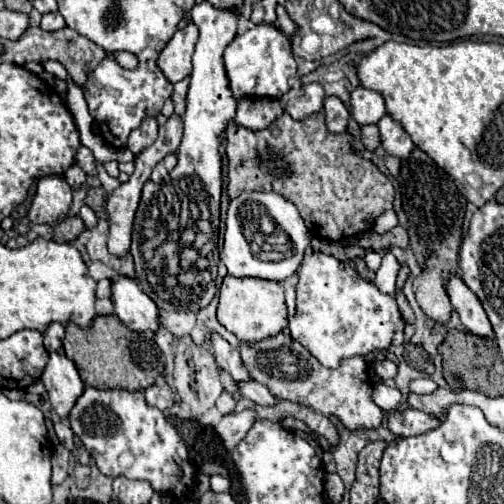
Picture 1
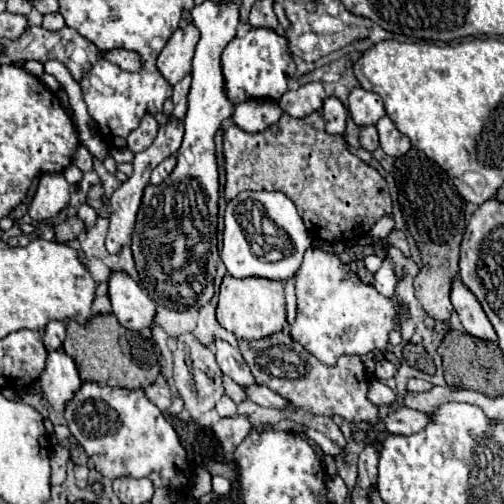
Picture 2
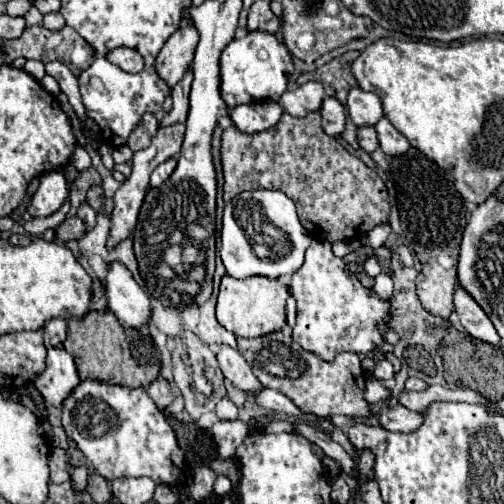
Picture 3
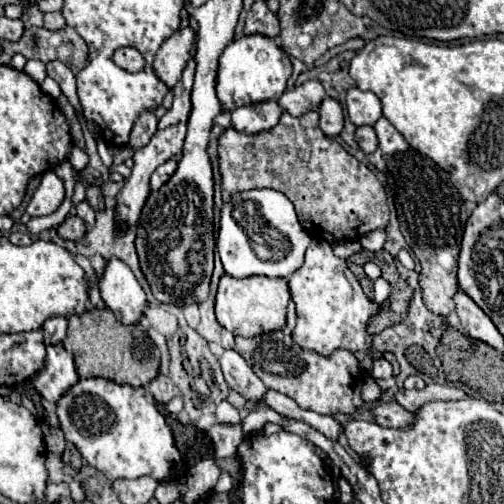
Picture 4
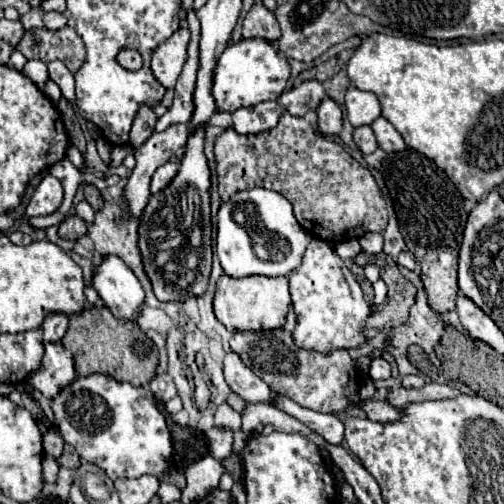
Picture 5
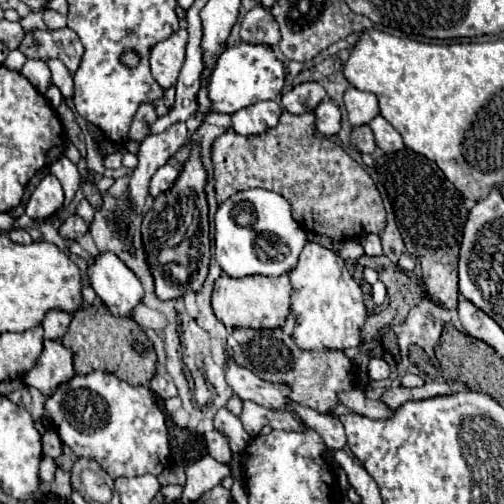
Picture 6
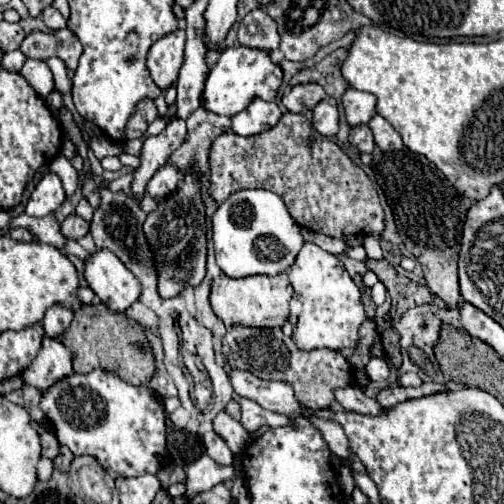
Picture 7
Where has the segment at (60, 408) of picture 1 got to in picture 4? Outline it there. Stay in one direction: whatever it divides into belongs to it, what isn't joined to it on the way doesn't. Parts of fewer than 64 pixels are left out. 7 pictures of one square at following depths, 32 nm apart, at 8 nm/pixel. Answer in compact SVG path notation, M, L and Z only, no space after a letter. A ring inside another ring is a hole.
M56 344L48 346L44 370L40 370L32 378L32 384L48 402L56 404L56 400L60 400L60 396L64 396L64 392L68 392L68 388L76 384L76 380L78 374L72 354L66 352L62 344Z

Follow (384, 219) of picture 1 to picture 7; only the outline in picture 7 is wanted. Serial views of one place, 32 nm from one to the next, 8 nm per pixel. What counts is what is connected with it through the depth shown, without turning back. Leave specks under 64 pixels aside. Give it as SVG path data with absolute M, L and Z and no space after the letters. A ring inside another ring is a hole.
M366 236L362 240L362 246L366 248L368 258L382 258L382 248L380 248L380 242L376 236Z

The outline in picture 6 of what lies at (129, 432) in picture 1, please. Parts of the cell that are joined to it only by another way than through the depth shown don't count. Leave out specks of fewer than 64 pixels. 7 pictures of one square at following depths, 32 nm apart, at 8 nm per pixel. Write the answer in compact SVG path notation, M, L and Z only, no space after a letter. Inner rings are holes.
M92 372L86 376L74 376L70 382L60 384L56 392L46 402L48 412L58 428L58 434L66 446L70 446L76 456L90 458L100 464L110 478L120 476L142 476L154 474L158 476L164 470L164 462L170 456L170 442L168 442L168 428L166 416L158 406L158 400L152 390L144 386L130 386L128 382L118 380L114 374L108 372Z

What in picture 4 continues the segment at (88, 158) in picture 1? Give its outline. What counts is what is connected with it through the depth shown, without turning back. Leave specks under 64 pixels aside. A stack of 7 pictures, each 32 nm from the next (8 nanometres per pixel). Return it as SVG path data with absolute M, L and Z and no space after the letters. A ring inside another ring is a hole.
M72 148L72 152L70 152L70 164L80 172L80 170L84 170L86 166L88 166L88 154L84 152L84 150L80 150L80 148Z

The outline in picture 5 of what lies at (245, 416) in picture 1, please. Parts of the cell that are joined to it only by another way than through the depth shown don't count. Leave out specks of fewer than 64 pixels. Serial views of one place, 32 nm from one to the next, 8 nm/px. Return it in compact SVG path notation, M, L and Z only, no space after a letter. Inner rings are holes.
M214 426L208 430L208 440L210 440L210 450L216 460L224 460L232 454L232 444L234 444L234 434L226 428Z

